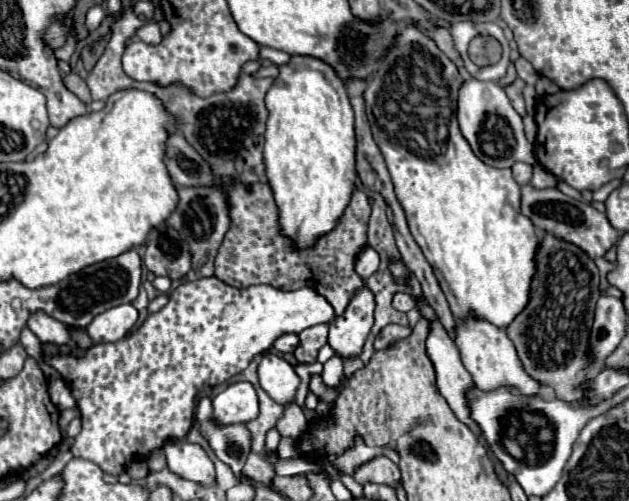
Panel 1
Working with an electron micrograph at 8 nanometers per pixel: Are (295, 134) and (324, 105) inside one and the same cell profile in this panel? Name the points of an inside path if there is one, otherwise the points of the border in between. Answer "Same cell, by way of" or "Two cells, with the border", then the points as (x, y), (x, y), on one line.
Same cell, by way of (299, 121), (313, 112)

